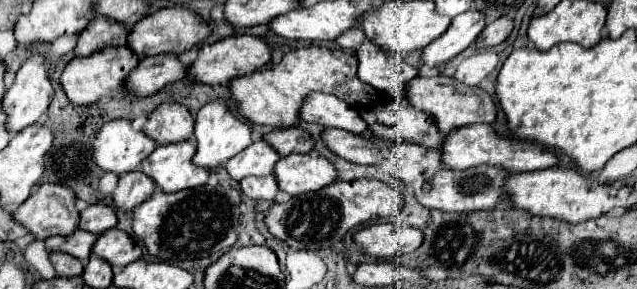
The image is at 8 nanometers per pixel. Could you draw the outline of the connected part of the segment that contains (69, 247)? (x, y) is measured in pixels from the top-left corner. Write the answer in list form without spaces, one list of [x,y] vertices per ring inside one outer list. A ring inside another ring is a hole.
[[[77,229],[69,237],[49,237],[49,239],[45,239],[45,249],[47,251],[61,251],[61,253],[73,255],[79,261],[83,261],[91,255],[91,247],[93,247],[95,241],[97,241],[97,235]]]

